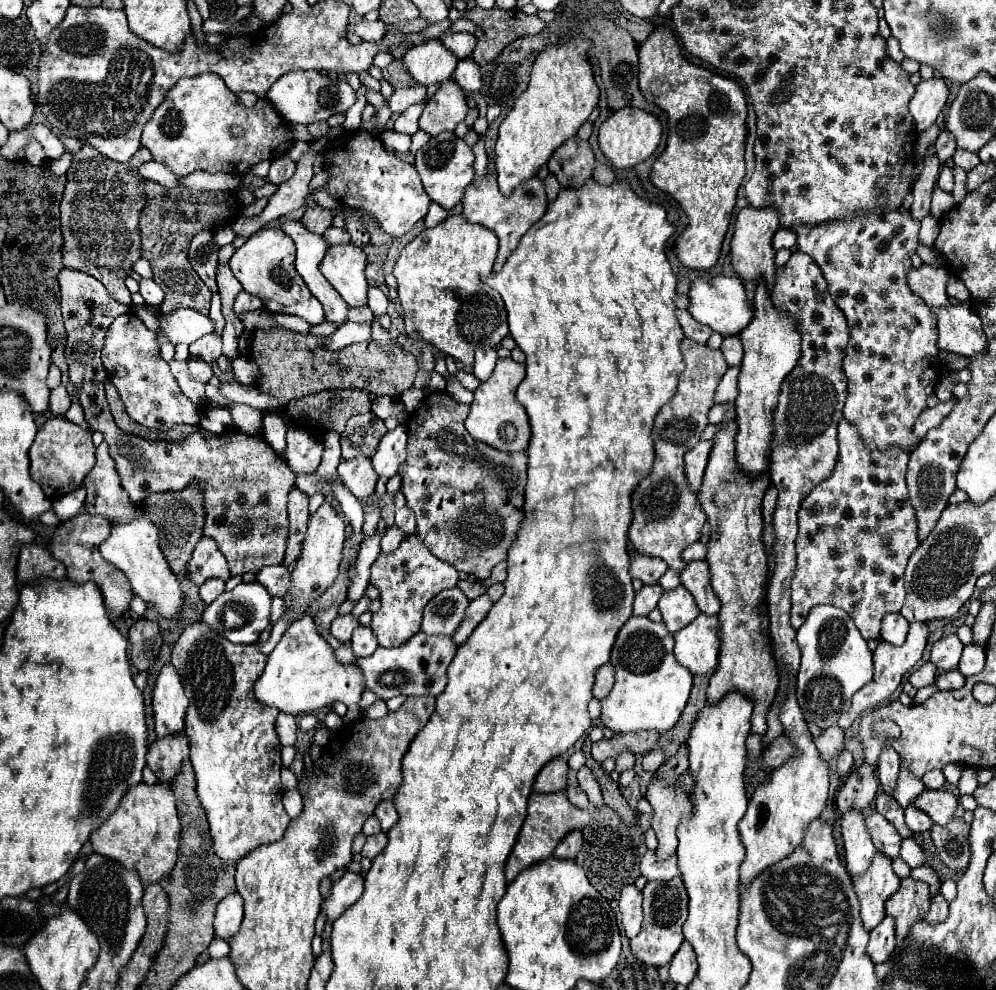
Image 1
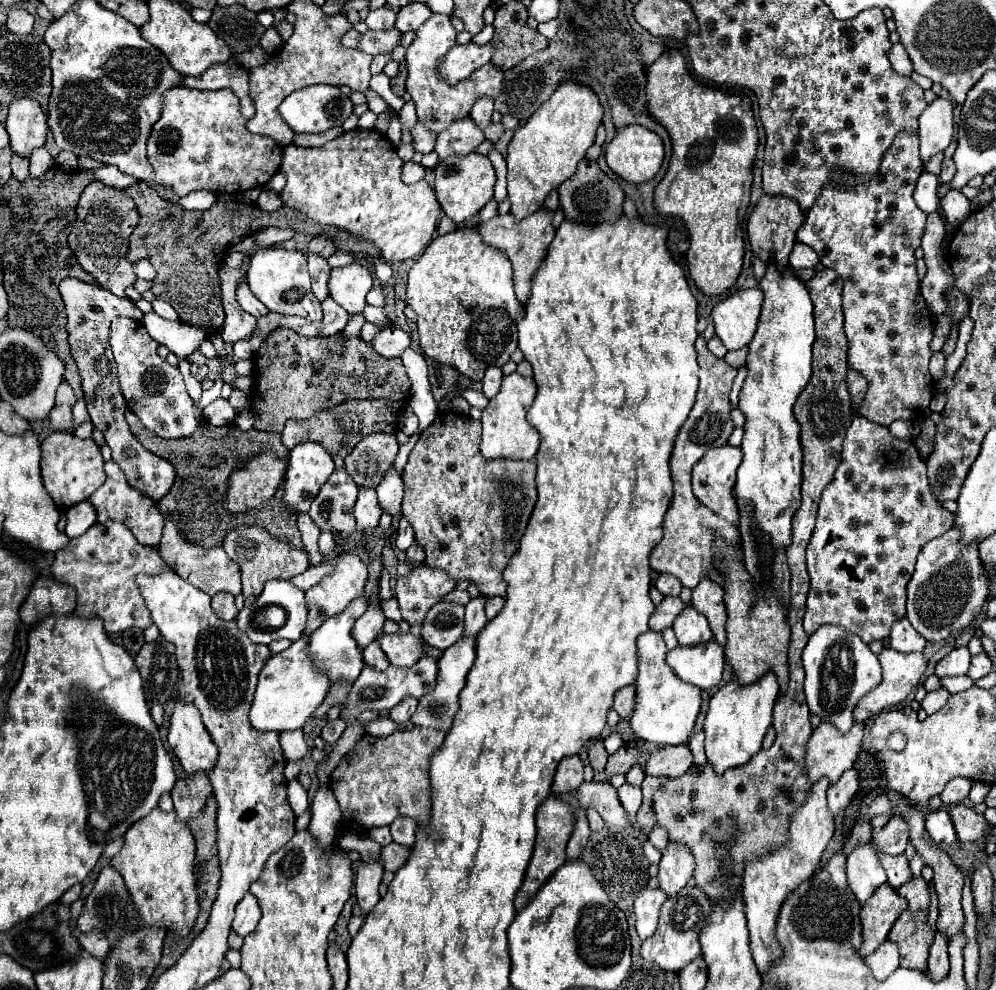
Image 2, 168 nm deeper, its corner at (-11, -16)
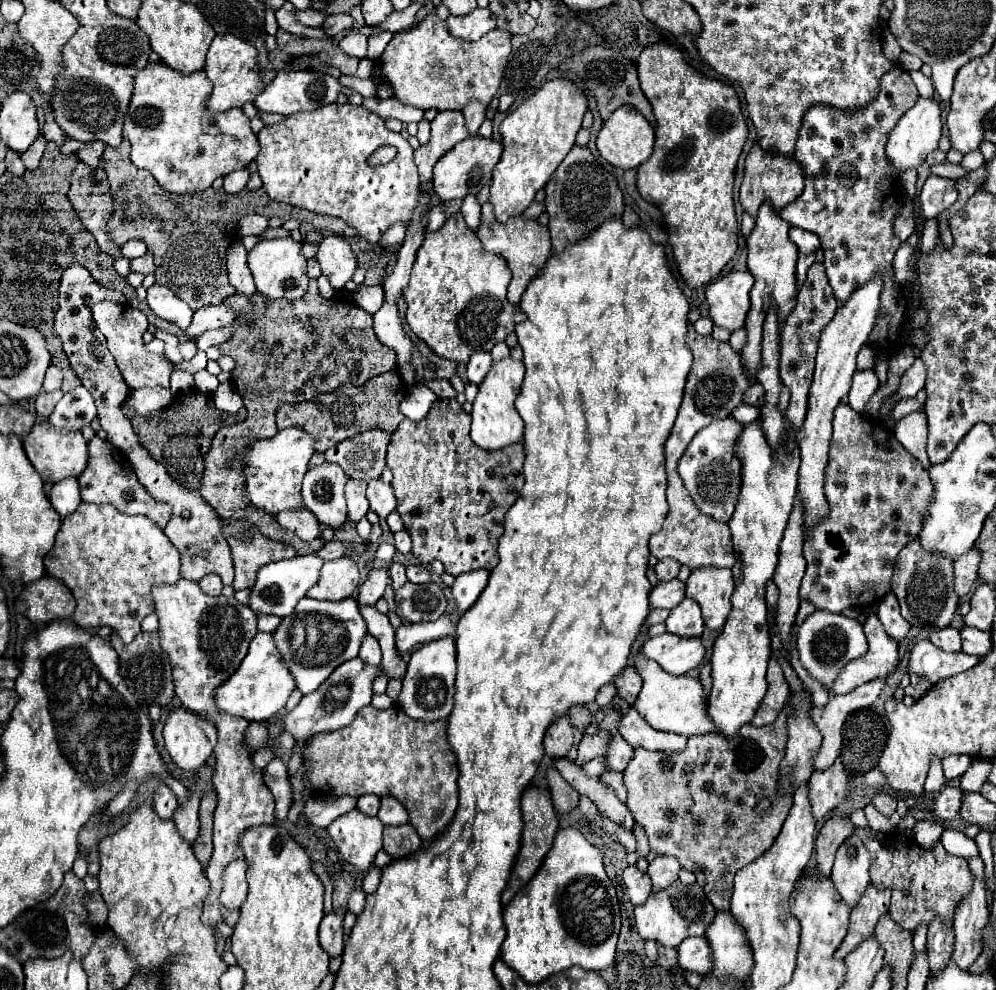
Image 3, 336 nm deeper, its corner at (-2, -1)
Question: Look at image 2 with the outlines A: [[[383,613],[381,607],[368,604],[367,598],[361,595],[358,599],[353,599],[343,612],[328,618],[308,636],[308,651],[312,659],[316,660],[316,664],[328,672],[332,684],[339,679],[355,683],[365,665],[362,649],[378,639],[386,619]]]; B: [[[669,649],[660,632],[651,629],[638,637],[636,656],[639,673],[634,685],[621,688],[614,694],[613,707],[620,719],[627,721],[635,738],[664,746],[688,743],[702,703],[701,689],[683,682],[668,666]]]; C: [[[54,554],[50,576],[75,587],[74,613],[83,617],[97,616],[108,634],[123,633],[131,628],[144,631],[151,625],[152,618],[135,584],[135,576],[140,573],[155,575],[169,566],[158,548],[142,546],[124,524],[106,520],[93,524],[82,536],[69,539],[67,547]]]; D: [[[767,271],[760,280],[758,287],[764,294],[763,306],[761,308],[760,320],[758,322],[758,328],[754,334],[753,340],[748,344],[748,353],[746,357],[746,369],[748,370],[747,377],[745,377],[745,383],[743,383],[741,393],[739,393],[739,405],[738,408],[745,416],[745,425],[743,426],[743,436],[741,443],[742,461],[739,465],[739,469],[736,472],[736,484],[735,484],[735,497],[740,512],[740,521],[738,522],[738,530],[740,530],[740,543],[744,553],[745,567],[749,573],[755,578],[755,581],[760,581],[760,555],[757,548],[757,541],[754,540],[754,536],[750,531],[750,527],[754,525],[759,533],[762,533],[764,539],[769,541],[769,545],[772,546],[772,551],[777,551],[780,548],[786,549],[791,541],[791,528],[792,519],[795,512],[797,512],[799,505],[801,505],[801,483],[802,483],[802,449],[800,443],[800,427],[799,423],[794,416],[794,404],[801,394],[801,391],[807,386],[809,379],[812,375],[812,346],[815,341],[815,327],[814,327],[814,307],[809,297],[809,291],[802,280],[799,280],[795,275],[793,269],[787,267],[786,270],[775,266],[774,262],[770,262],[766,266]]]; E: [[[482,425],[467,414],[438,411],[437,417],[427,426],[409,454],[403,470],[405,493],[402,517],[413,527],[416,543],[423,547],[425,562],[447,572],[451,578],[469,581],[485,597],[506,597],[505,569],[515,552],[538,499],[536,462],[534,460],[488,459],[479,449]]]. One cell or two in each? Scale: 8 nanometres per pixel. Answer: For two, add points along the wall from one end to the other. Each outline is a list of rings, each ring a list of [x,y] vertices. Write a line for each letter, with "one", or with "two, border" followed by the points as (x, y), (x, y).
A: two, border (369, 604), (350, 630), (351, 636), (361, 649)
B: two, border (634, 685), (634, 705), (627, 721)
C: one
D: one
E: one

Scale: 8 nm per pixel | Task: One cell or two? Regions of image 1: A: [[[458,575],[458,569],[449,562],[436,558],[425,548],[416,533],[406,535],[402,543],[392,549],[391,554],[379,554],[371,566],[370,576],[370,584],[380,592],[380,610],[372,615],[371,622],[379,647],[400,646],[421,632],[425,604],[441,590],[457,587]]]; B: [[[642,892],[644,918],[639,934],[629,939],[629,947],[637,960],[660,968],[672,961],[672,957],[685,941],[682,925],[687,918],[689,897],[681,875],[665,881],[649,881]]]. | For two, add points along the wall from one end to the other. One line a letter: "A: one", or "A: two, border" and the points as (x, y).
A: one
B: one

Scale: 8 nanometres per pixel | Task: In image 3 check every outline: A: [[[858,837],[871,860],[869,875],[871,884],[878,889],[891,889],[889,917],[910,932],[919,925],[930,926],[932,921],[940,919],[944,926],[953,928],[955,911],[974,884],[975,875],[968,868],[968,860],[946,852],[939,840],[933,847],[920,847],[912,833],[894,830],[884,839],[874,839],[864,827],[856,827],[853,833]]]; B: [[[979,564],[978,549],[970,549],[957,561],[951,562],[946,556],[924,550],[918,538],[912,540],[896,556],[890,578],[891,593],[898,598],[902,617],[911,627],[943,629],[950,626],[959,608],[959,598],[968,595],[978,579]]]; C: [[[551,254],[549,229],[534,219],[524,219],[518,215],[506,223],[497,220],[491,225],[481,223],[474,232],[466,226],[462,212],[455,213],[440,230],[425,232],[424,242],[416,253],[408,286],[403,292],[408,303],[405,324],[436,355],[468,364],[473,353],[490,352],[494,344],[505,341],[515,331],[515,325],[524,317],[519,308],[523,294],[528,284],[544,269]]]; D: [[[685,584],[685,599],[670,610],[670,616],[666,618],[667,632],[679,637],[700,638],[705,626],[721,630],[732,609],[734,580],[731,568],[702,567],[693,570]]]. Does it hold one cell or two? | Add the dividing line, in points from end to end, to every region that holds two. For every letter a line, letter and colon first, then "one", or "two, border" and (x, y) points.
A: one
B: two, border (953, 562), (952, 588), (959, 597)
C: two, border (475, 231), (483, 248), (498, 255), (505, 262), (511, 273), (506, 298), (518, 306)
D: two, border (686, 597), (691, 598), (699, 606), (705, 625)

